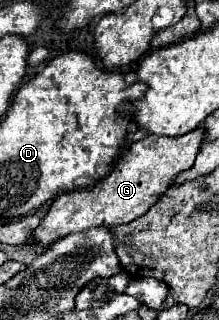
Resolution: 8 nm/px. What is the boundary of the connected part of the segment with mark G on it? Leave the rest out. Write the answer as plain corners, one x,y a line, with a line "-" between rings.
195,128
183,136
157,136
157,134
149,134
147,138
143,140
137,140
133,142
127,152
117,160
117,164
113,166
111,174
105,176
103,180
99,180
93,188
83,188
83,190
75,190
75,192
69,192
69,194
61,194
53,200
53,204
49,206
47,214
43,216
41,224
33,230
33,246
49,246
53,244
57,238
63,238
67,234
73,234
73,232
87,232
91,228
97,228
97,226
119,226
119,224
129,224
131,220
143,216
161,196
163,192
171,186
171,180
183,172
183,170
189,170
195,162
195,156
201,148
201,142
203,142
203,128

